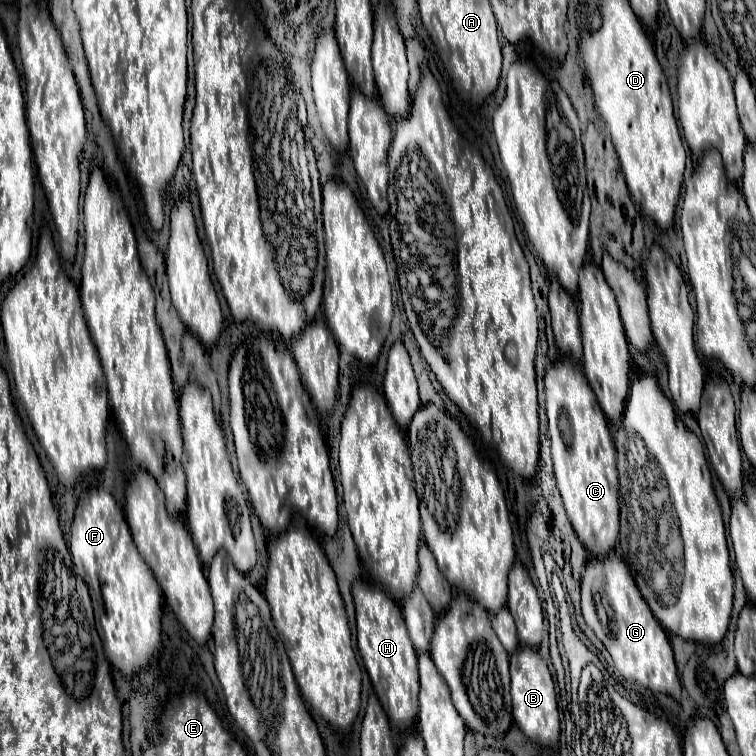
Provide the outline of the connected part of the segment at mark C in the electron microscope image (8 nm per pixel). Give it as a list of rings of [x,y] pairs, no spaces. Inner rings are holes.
[[[565,360],[559,368],[555,366],[547,368],[545,396],[547,396],[547,422],[549,422],[555,480],[565,504],[565,512],[585,550],[597,558],[607,556],[619,540],[619,482],[617,482],[615,446],[607,428],[607,420],[597,404],[593,390],[585,382],[583,372],[579,372],[579,368],[571,360]]]

